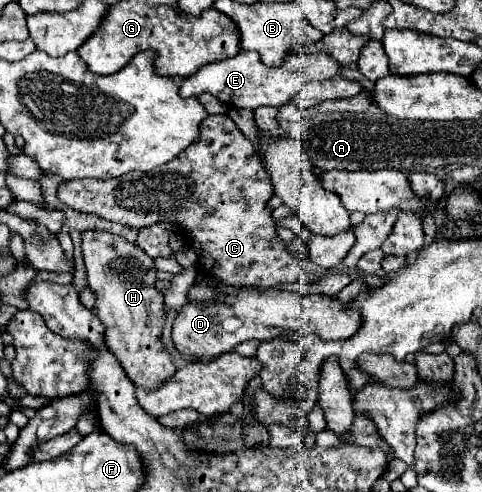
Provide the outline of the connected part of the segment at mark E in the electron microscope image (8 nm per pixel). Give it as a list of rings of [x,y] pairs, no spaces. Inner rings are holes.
[[[241,51],[239,55],[209,63],[201,67],[195,75],[187,77],[179,89],[179,95],[183,97],[199,97],[201,93],[211,93],[221,103],[237,109],[257,109],[259,105],[275,105],[281,107],[287,101],[291,101],[291,95],[299,91],[299,87],[307,81],[325,81],[339,75],[341,65],[331,59],[331,55],[301,55],[291,53],[283,59],[281,67],[267,67],[261,63],[259,55],[255,51]]]

